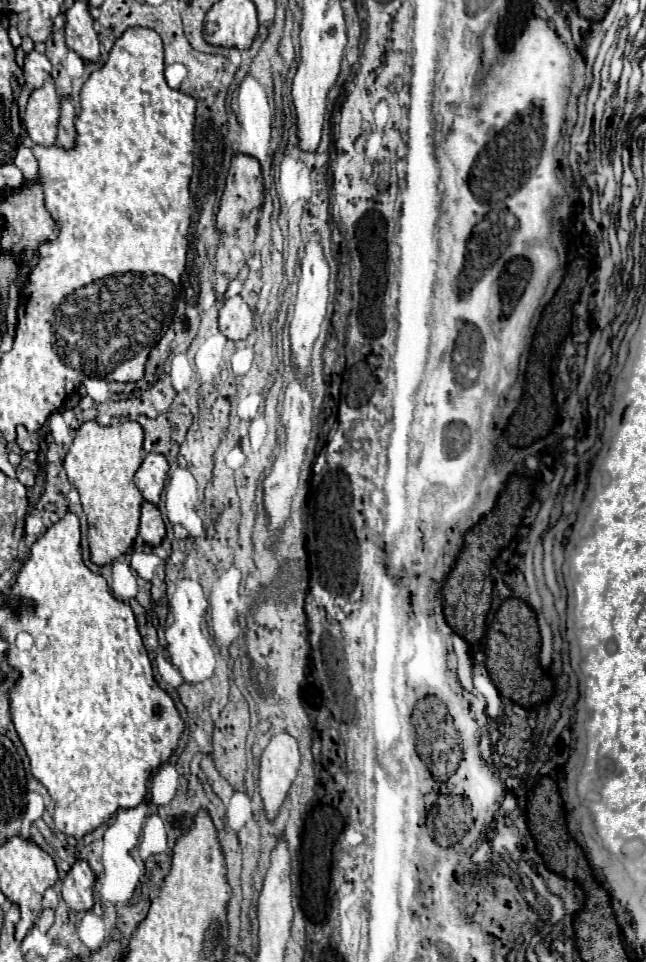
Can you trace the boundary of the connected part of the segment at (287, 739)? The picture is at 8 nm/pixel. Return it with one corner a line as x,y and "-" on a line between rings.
282,731
274,735
260,757
260,795
268,817
276,817
300,767
298,741

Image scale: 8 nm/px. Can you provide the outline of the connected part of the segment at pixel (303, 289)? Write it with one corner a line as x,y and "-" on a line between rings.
312,233
310,241
306,245
306,253
302,259
302,271
300,271
300,281
298,281
298,299
296,299
296,309
294,317
290,323
290,343
292,343
292,357
294,365
298,367
298,375
308,371
310,365
310,355
312,355
312,345
320,333
320,325
326,317
326,307
328,307
328,279
330,279
330,267
324,257
324,249
320,243
320,235

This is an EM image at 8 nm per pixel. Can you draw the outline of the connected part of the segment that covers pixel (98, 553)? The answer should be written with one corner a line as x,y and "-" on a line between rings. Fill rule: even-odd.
96,421
80,425
72,447
66,453
64,469
68,481
78,489
82,509
88,517
90,555
96,565
106,565
124,555
138,535
142,493
134,485
134,473
142,465
144,429
138,421
124,421
102,427

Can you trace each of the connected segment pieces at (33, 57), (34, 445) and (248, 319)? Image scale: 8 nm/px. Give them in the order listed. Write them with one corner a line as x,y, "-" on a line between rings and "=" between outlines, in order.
32,51
32,53
26,55
24,79
26,79
26,85
30,89
40,89
44,85
44,81
50,79
50,71
52,71
52,65
46,59
46,55
42,55
38,51
=
18,427
18,439
16,439
16,443
20,445
20,449
24,453
28,453
28,451
40,451
38,433
30,433
26,427
=
236,295
230,297
220,311
220,331
228,339
246,339
254,325
254,313
248,303

